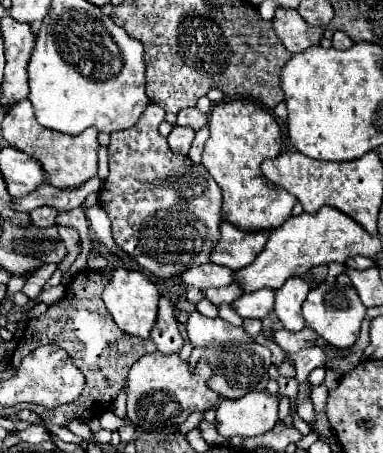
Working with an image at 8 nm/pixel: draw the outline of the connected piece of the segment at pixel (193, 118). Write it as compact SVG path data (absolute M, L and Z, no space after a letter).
M184 108L184 110L180 110L176 124L190 126L194 130L200 130L200 128L208 126L208 116L202 114L198 108Z

